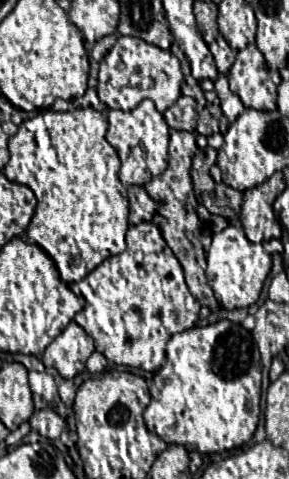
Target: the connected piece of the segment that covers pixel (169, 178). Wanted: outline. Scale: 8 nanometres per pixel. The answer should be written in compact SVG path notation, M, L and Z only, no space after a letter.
M171 131L171 143L169 143L169 161L167 161L167 169L163 171L161 177L155 177L153 181L149 181L145 185L145 191L149 193L149 197L153 197L159 203L159 209L153 215L153 223L159 227L163 239L167 241L169 249L175 253L175 257L179 259L183 271L185 271L185 281L187 287L191 291L191 295L203 305L199 312L199 321L207 318L211 311L217 309L217 299L211 291L211 287L207 285L205 279L205 247L203 247L203 221L197 215L197 201L193 197L193 183L191 183L191 161L197 153L197 143L195 143L195 135L189 131Z

